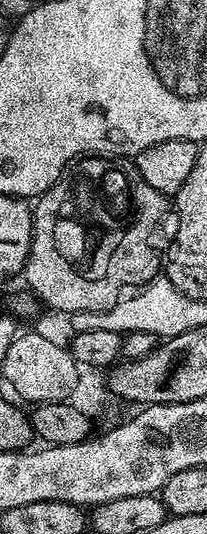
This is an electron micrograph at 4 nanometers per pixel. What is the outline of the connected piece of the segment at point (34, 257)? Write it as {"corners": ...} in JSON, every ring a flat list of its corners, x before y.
{"corners":[[85,156,74,161,46,194,36,199,33,239,23,279,29,285,26,286,28,293,42,307,62,310,62,315,110,310,130,288,140,288,162,273,163,259,176,234,174,203,143,181,132,161,114,160,109,156]]}

